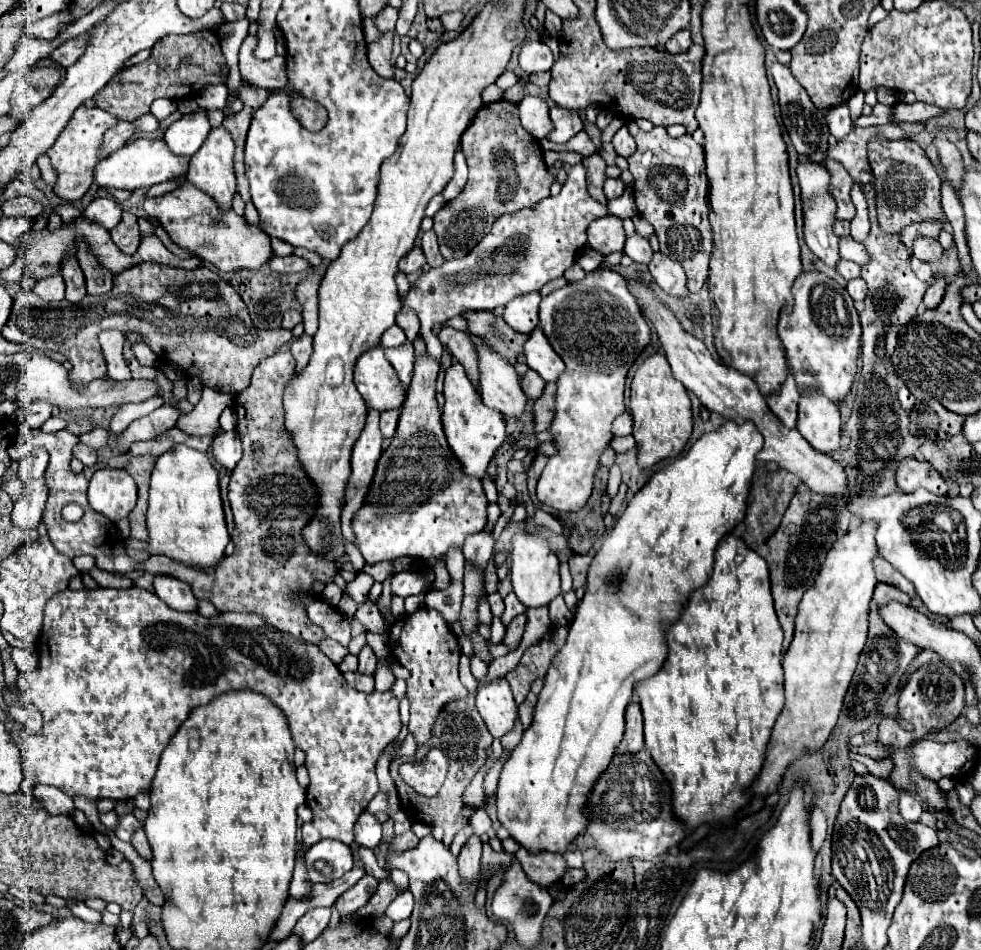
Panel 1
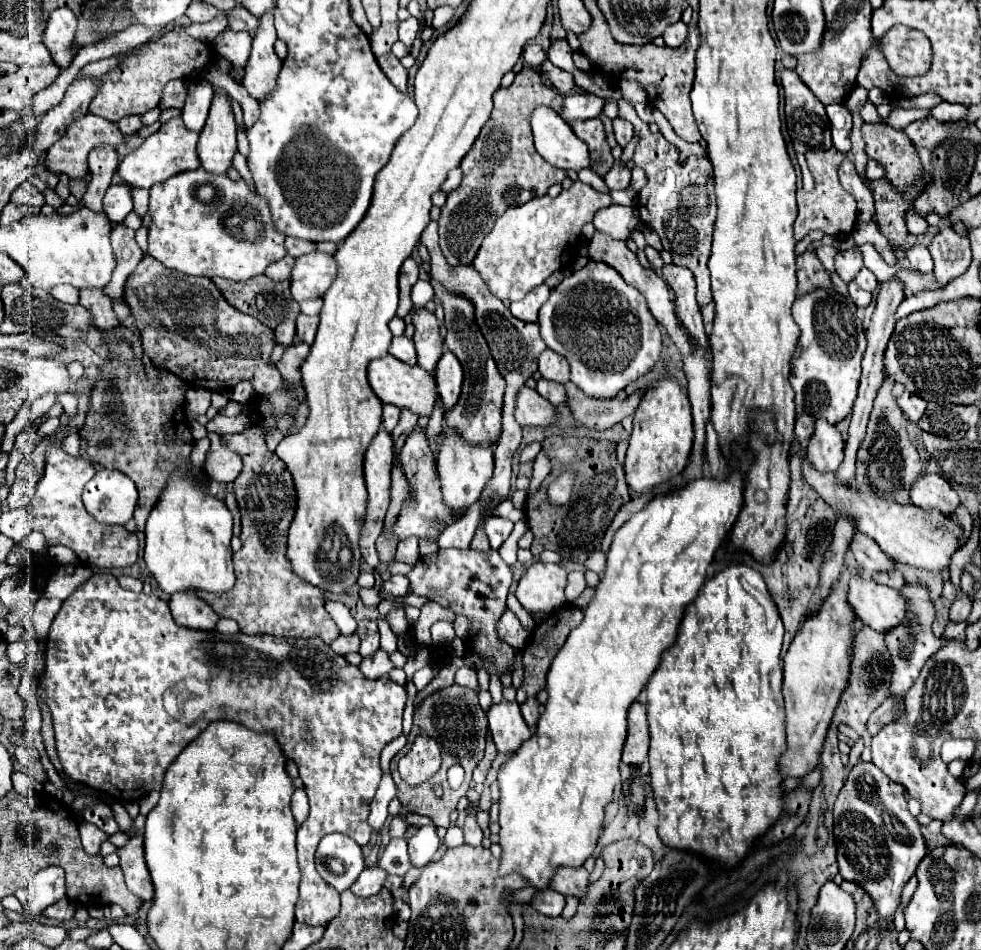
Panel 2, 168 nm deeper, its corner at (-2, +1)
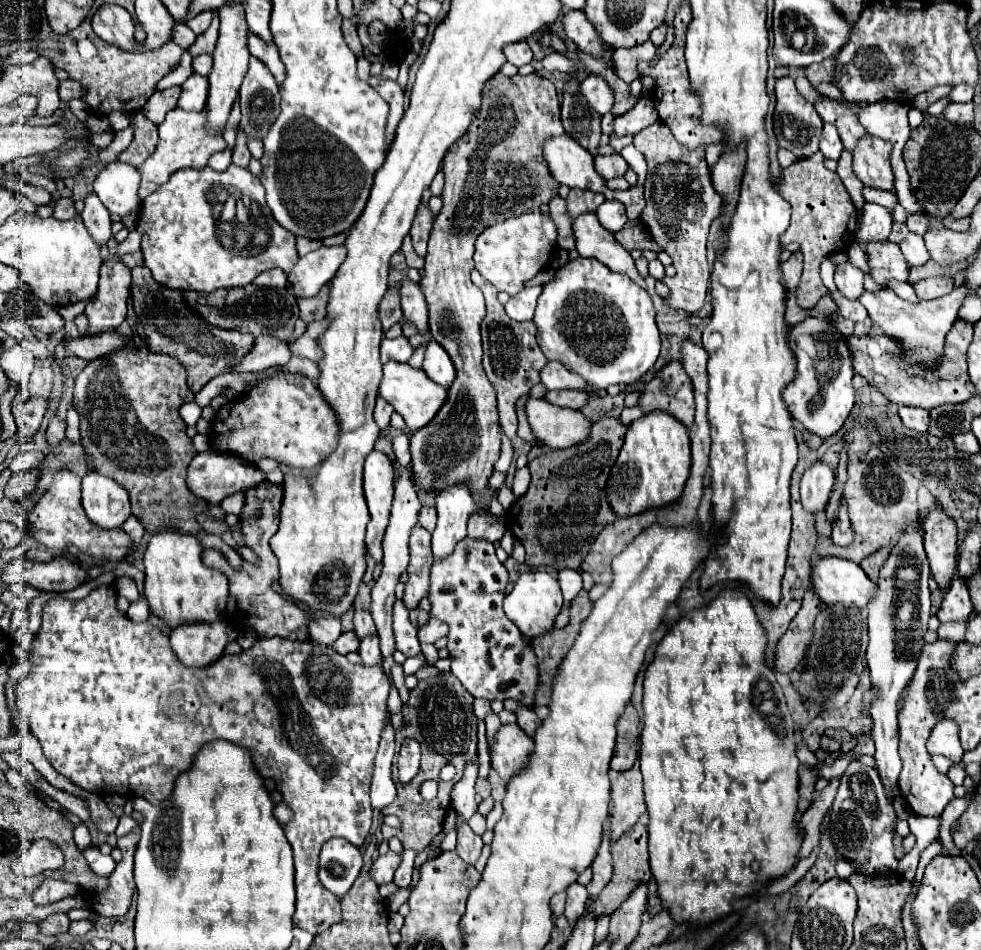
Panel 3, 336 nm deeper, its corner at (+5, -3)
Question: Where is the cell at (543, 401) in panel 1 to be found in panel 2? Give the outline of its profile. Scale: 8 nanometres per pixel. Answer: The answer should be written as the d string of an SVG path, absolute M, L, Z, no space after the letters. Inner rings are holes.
M567 381L565 393L567 393L565 405L569 407L575 421L579 421L589 429L609 429L627 415L635 413L643 391L629 395L627 401L619 401L619 399L591 401L591 397L583 397L583 393L579 393L579 389L575 389L575 385Z

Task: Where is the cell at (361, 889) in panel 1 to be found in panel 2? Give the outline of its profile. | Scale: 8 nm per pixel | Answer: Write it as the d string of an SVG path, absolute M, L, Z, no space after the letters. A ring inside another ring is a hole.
M365 869L359 879L353 883L351 893L357 897L371 897L375 893L379 893L383 889L383 881L385 881L387 873L383 873L381 869Z

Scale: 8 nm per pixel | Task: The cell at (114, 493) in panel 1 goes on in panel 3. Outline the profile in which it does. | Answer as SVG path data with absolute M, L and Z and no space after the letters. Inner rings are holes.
M98 473L82 477L82 507L90 521L104 529L122 527L132 513L126 489Z

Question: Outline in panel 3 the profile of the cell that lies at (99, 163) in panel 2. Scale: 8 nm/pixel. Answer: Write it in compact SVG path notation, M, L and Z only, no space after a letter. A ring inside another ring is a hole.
M90 193L84 201L86 201L86 207L80 213L84 225L86 225L88 233L92 233L92 239L98 245L106 245L112 239L110 213L108 213L108 209L100 203L100 199L94 193Z

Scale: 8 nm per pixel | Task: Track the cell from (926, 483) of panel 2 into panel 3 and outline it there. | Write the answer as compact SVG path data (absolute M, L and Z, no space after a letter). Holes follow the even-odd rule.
M930 507L930 513L924 519L924 547L938 589L946 587L956 571L956 555L958 555L956 541L958 537L954 519L948 517L946 511Z

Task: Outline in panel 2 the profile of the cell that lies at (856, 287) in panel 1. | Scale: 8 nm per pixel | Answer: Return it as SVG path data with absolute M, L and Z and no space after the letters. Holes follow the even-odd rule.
M855 281L849 283L849 297L857 307L867 307L871 303L871 299L873 299L873 295L863 291L859 285L855 285Z

